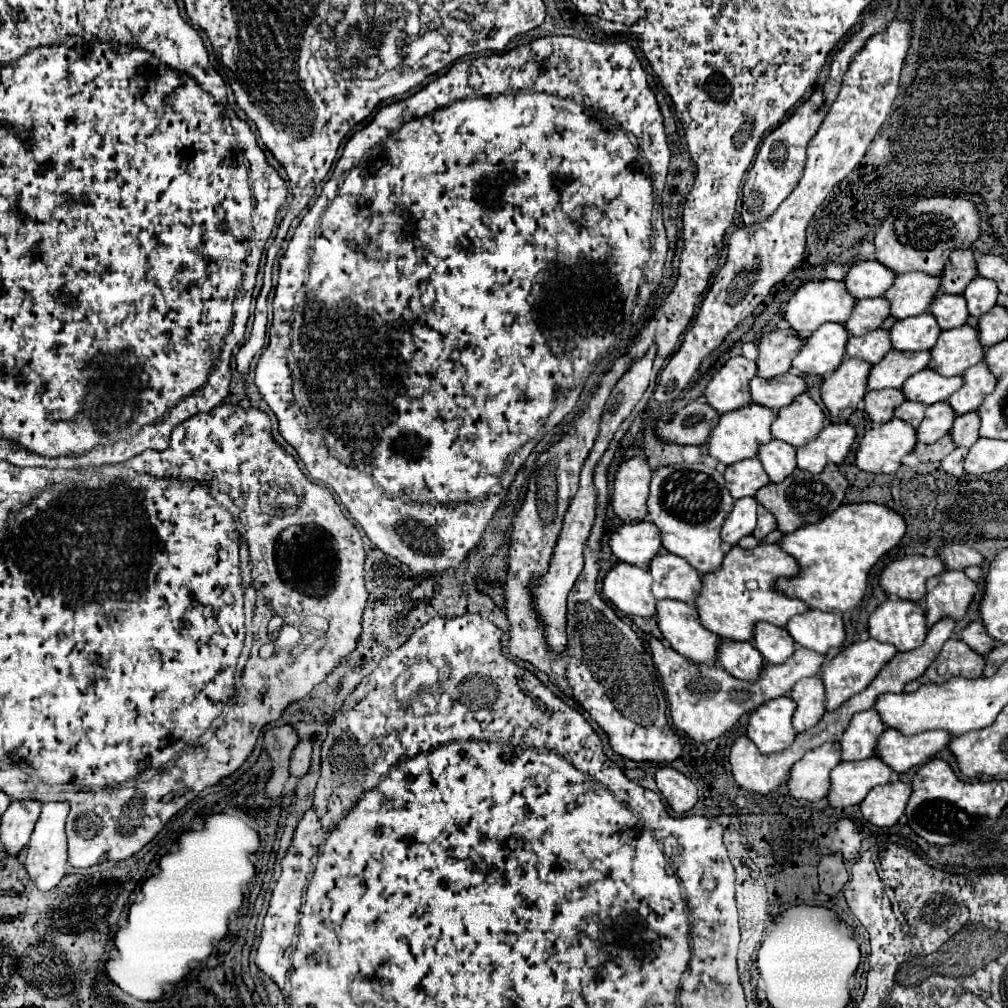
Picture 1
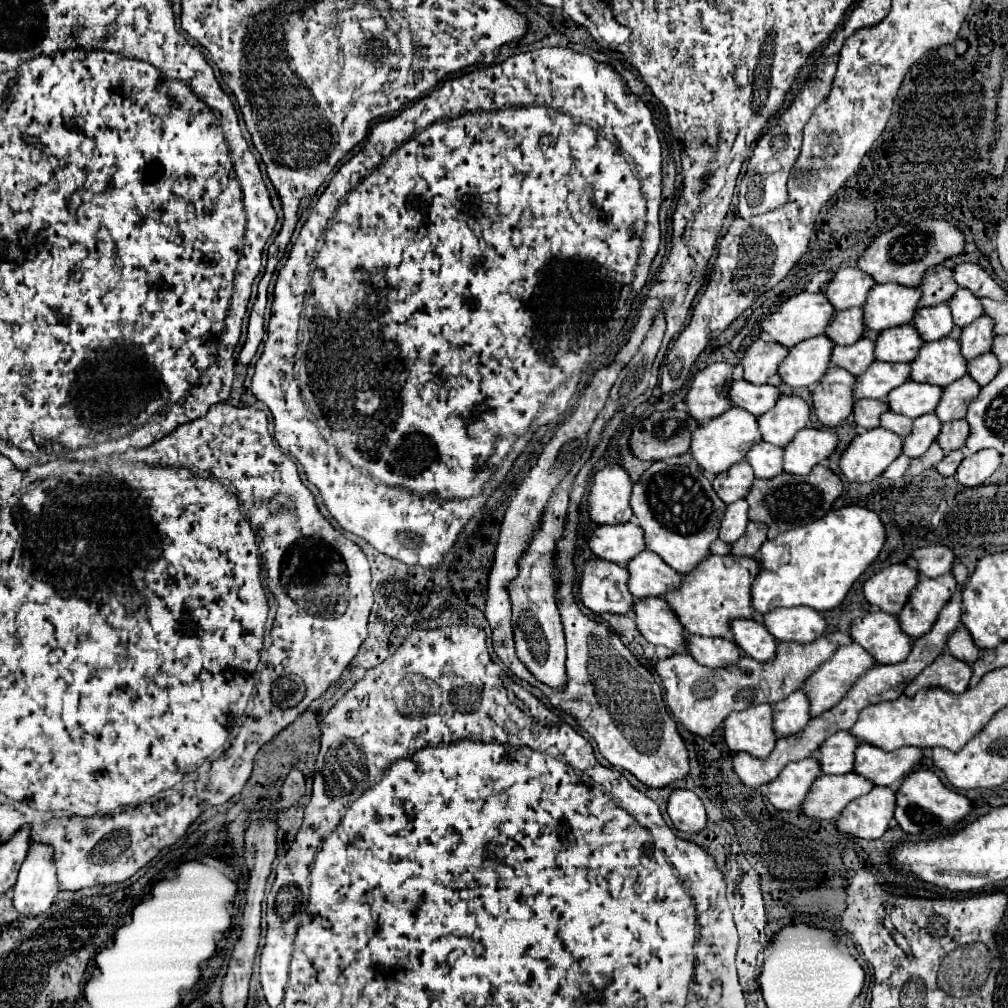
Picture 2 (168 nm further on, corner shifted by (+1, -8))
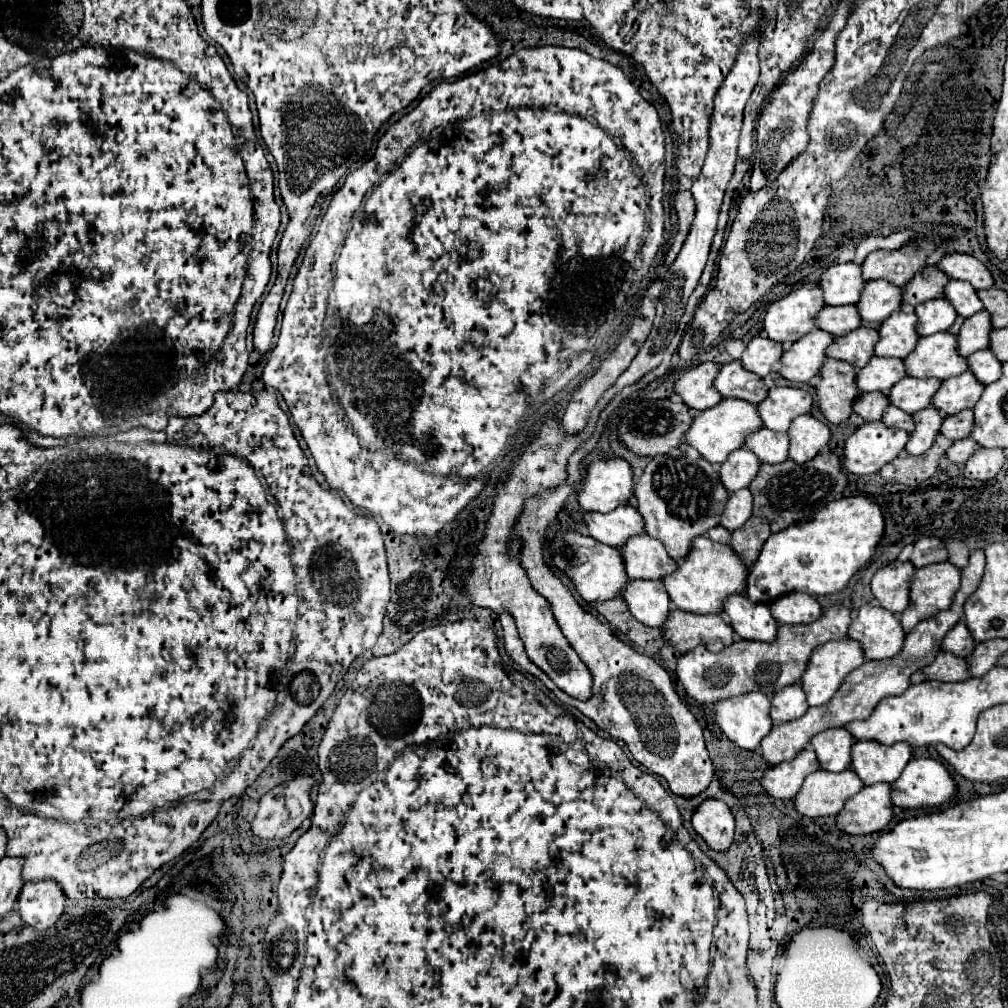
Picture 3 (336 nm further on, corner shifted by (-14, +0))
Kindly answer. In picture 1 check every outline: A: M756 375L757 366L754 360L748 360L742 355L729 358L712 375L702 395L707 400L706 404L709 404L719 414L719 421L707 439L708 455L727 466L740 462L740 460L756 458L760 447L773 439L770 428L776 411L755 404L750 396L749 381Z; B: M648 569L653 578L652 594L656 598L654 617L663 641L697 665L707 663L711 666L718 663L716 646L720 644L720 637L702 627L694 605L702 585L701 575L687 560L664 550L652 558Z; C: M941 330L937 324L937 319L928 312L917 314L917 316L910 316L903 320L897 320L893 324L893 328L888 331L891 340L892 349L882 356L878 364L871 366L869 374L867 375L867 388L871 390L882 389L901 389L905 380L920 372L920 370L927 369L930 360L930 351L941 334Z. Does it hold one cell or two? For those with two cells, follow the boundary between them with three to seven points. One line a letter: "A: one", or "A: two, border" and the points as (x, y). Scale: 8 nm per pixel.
A: two, border (752, 401), (735, 409), (719, 415)
B: two, border (656, 601), (658, 599), (677, 599), (687, 601), (693, 605)
C: two, border (892, 349), (901, 351), (929, 351)

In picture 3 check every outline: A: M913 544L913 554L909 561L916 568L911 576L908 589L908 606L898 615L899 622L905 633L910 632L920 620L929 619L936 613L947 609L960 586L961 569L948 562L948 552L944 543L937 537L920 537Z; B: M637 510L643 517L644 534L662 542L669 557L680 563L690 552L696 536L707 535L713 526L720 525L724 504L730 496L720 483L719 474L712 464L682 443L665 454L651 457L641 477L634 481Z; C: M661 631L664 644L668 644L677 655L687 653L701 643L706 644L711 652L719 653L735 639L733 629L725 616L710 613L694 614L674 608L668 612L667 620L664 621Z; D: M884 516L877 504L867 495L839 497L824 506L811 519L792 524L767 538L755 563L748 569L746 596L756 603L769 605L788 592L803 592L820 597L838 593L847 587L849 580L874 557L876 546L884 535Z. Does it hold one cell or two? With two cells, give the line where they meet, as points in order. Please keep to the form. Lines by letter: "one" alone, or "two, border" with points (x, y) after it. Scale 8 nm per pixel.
A: two, border (947, 561), (928, 563), (916, 569)
B: one
C: one
D: one

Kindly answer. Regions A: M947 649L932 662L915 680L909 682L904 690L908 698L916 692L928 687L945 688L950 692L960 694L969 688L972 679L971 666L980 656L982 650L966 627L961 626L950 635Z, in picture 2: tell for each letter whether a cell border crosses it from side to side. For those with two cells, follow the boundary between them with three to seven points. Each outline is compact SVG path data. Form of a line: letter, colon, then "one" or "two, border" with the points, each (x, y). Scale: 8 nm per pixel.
A: two, border (945, 650), (958, 659), (970, 666)

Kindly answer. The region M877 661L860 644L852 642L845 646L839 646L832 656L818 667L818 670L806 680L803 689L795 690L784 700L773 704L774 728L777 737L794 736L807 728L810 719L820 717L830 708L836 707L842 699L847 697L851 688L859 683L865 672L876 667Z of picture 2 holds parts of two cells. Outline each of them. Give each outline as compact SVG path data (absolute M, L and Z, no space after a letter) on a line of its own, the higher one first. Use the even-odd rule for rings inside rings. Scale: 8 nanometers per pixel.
M854 641L848 645L839 646L831 660L820 665L818 670L804 683L804 692L810 700L811 716L820 717L824 712L830 711L830 708L836 707L836 704L839 704L842 699L847 697L848 692L851 692L851 688L859 683L864 673L876 667L876 664L877 661L874 657Z
M804 689L795 690L784 700L773 704L773 712L777 737L799 734L813 718L810 714L810 700Z

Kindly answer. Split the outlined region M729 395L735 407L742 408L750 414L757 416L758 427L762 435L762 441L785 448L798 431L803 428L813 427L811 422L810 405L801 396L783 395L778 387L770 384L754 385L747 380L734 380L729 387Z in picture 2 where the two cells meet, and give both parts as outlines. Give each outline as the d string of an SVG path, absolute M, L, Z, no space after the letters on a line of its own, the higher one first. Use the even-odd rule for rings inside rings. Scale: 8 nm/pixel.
M734 380L729 395L735 407L742 408L754 416L762 416L782 397L782 392L770 384L754 385L747 380Z
M782 395L774 408L757 416L762 441L785 448L798 431L814 426L810 411L810 405L801 396Z

